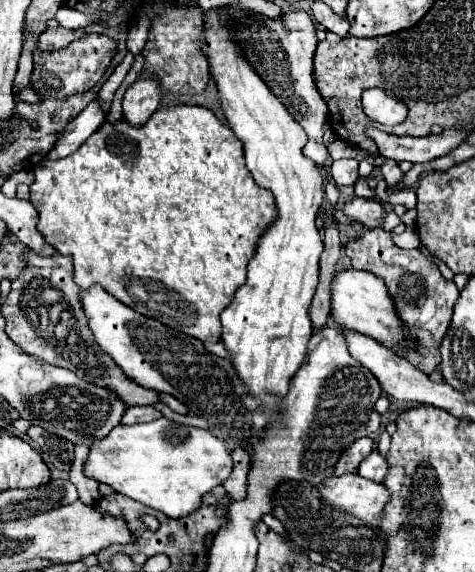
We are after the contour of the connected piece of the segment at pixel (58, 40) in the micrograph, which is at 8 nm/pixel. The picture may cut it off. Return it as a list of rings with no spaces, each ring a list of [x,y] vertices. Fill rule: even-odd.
[[[61,26],[54,29],[49,28],[39,36],[39,48],[41,50],[59,50],[59,48],[69,46],[73,40],[77,40],[81,36],[83,36],[83,32],[63,30]]]

